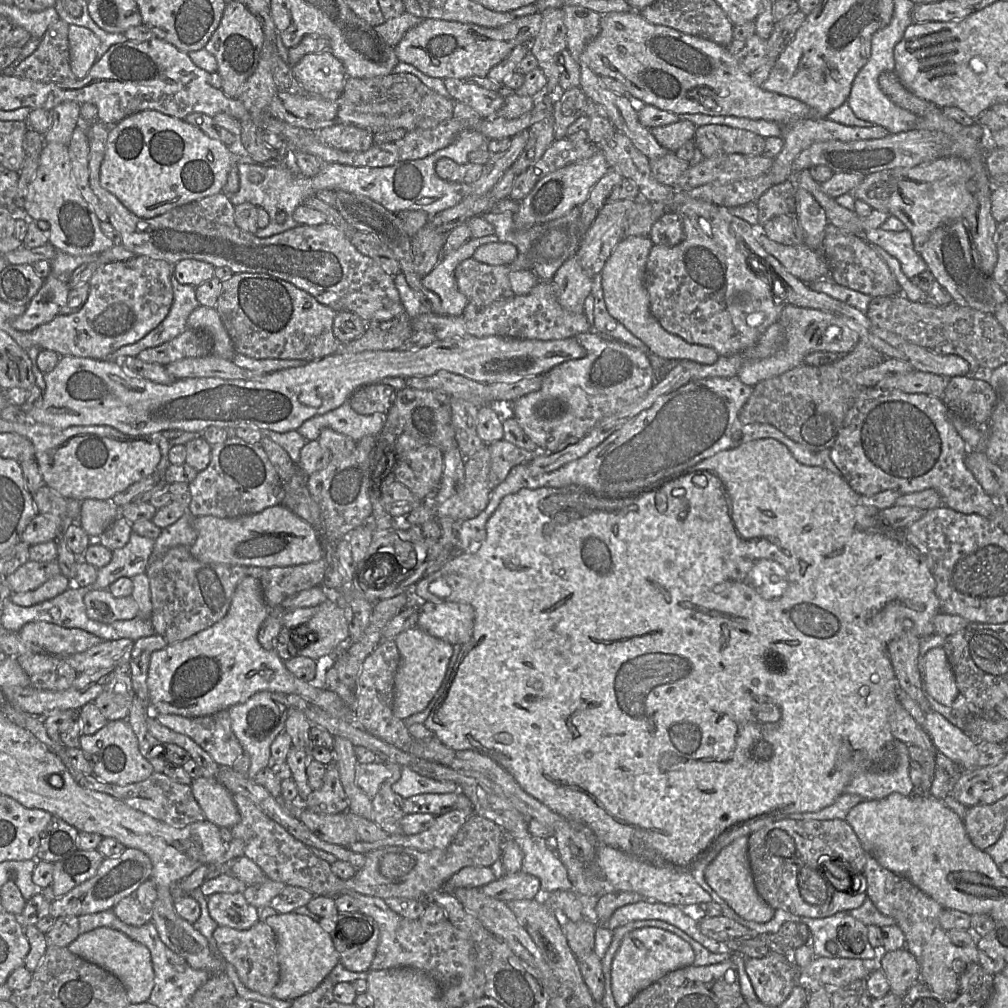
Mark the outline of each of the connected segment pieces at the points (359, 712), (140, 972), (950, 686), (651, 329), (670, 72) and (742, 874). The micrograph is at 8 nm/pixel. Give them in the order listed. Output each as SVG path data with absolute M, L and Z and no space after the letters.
M420 603L408 604L387 623L381 634L380 643L363 662L356 681L353 708L353 716L359 728L409 753L414 740L427 741L435 738L433 732L422 723L414 723L406 727L403 720L393 713L394 681L400 659L398 647L393 640L401 632L417 625Z
M99 927L81 934L67 946L69 951L115 975L124 985L133 1004L148 1002L155 985L149 949L126 934L107 927Z
M943 647L933 648L924 657L924 685L940 704L951 706L960 694Z
M628 236L622 238L612 251L600 274L604 301L609 314L647 345L652 353L663 359L690 360L703 365L714 364L719 355L713 348L690 344L679 336L667 332L652 315L644 275L653 245L649 237Z
M609 12L601 15L601 31L585 47L581 60L599 77L610 77L621 82L628 91L628 97L635 100L639 107L649 105L658 109L681 114L704 114L709 116L731 116L752 120L772 121L782 126L781 138L783 148L774 159L770 169L773 175L773 185L791 177L791 164L794 159L813 143L824 141L851 142L858 140L873 140L887 137L889 131L881 126L870 128L847 126L827 118L816 116L803 102L764 90L757 86L751 73L748 73L727 47L710 40L680 32L674 28L652 24L640 12Z
M747 835L739 837L721 850L706 868L705 879L709 886L740 917L758 923L765 923L773 918L775 909L761 898L755 888L748 856L748 837Z

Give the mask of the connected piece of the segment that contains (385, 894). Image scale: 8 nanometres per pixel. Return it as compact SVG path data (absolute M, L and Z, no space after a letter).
M472 813L444 849L420 851L404 846L387 846L366 853L364 866L352 878L344 880L344 888L384 900L391 897L427 900L462 868L491 867L499 861L506 838L507 833L494 821Z

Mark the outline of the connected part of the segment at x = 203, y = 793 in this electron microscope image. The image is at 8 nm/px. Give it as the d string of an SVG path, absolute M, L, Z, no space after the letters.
M199 777L190 784L193 796L208 821L230 829L240 822L233 794L216 778Z

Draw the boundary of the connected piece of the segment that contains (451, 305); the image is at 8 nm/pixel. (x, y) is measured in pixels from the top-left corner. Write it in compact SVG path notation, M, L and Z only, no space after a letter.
M495 235L470 239L458 250L446 255L429 274L421 278L422 285L439 296L442 309L447 315L463 315L468 303L456 285L457 266L464 260L473 258L480 246L491 243L497 243Z

